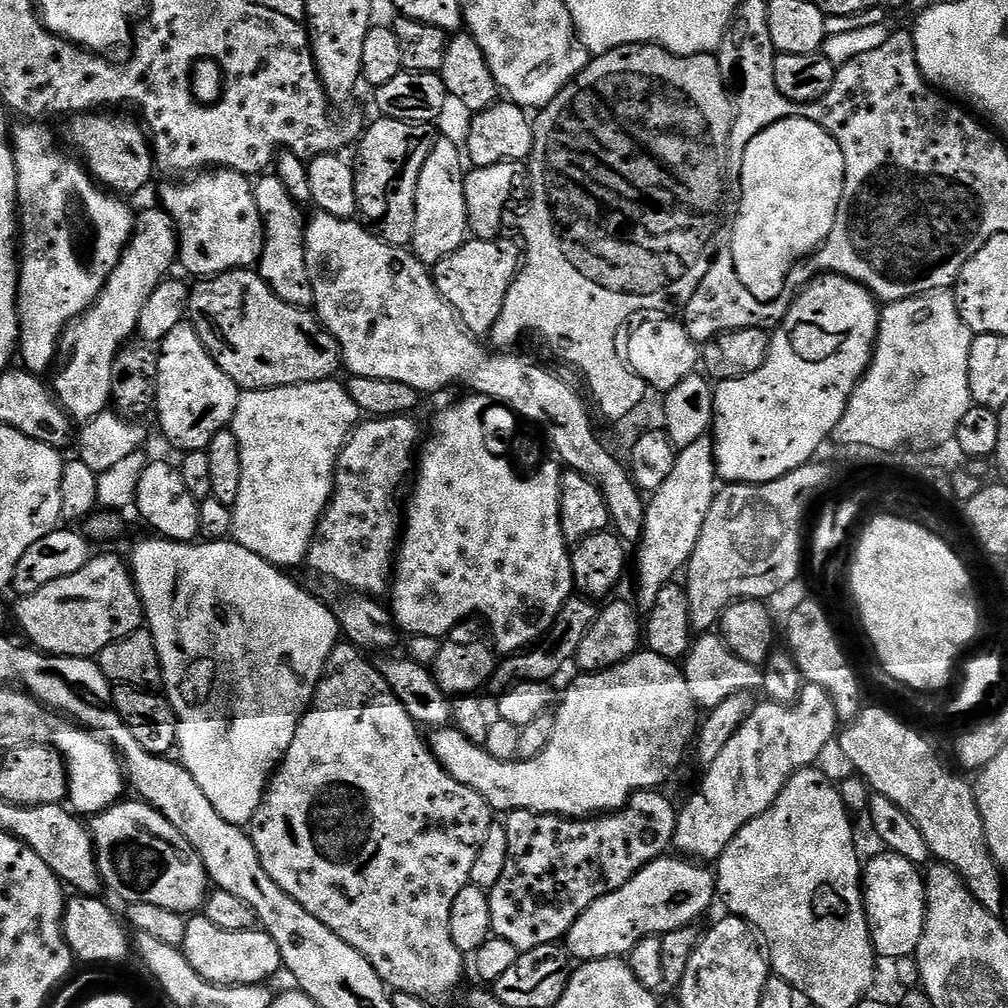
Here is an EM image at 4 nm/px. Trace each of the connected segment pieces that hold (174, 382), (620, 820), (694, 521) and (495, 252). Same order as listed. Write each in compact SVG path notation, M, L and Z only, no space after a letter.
M185 322L174 326L174 330L170 330L170 334L166 334L166 338L160 341L158 355L160 361L154 416L160 419L160 432L174 447L180 448L181 453L205 451L210 438L214 438L214 434L225 431L231 425L238 410L242 390L221 370L218 362L214 362L214 358L206 350L200 335L196 333L191 323Z
M649 790L646 792L635 792L631 798L629 798L627 805L611 814L597 814L589 816L587 818L569 818L567 816L554 816L547 812L531 812L530 810L518 810L517 812L507 813L506 819L503 821L506 826L506 842L510 842L510 850L506 854L506 870L502 870L502 878L498 878L498 886L494 886L488 892L488 901L490 902L490 922L492 923L492 935L498 938L506 938L506 942L511 942L515 948L520 952L529 952L534 950L538 946L546 946L547 944L554 944L563 941L568 935L570 926L574 926L574 922L578 922L578 918L589 908L594 902L598 902L598 898L602 898L606 894L610 894L614 890L618 890L622 886L626 886L626 882L630 882L630 878L634 878L634 874L638 874L638 870L642 870L646 867L651 860L659 860L661 856L665 855L673 847L672 836L676 832L676 818L678 815L677 805L672 805L666 797L663 796L663 791Z
M708 436L698 438L698 442L690 442L690 446L679 449L676 453L674 470L670 470L670 478L662 482L657 492L651 493L646 507L648 513L644 519L644 534L638 541L636 556L634 552L634 568L636 564L636 597L635 603L641 609L647 610L654 606L662 586L673 583L676 576L685 571L688 560L694 554L694 546L702 534L702 526L706 522L706 514L716 501L718 477L716 474L716 446Z
M469 239L458 250L454 250L454 254L442 258L431 269L436 289L460 317L460 323L477 338L487 337L494 322L498 322L506 294L522 267L521 245L503 240Z

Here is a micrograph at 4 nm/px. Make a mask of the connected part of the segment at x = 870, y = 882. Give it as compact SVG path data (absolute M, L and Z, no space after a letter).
M886 850L865 863L862 872L864 909L876 955L885 961L901 961L915 955L925 924L925 884L919 865Z

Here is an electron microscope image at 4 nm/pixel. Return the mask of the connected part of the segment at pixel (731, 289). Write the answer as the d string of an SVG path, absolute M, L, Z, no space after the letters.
M724 246L715 253L706 278L702 278L702 286L698 286L694 298L690 298L688 305L683 308L682 323L690 339L695 342L707 342L723 332L747 328L771 329L784 319L784 315L788 313L789 303L789 297L784 294L772 301L759 301L758 298L754 298L739 281L731 250Z

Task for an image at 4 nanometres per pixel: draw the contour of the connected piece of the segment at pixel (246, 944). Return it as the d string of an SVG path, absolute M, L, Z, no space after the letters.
M202 914L193 915L186 928L182 949L190 966L203 980L221 987L250 985L268 982L276 972L283 969L281 955L274 940L263 929L250 931L224 931Z

